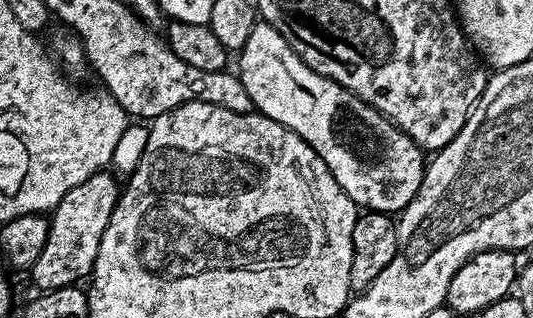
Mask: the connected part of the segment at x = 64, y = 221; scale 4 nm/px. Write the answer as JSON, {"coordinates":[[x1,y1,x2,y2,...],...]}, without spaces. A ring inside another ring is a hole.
{"coordinates":[[109,171,91,175,91,179,79,183,79,187,71,187,71,191,67,191,67,195,63,195,60,203,51,210,47,247,43,247,43,252,39,254,39,259,35,259,31,270,38,290,76,286,77,281,84,282,92,274,95,255,99,255,103,231,107,231,111,211,115,211,117,198,121,196,122,186,119,181,117,185,116,179,118,180]]}

